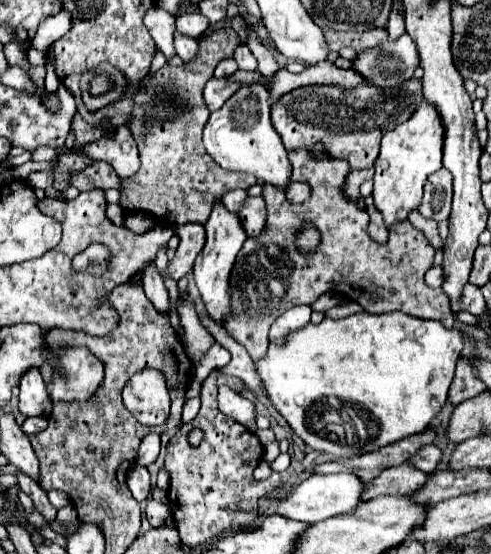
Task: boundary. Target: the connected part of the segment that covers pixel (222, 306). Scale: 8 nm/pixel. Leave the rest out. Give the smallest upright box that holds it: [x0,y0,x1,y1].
[193,203,247,323]

